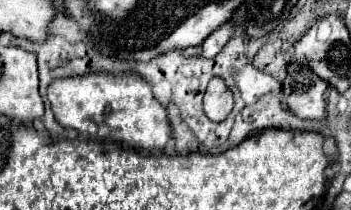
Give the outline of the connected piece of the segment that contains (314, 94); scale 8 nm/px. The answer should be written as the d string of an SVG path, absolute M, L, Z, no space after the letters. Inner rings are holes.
M288 65L288 75L284 79L282 91L288 109L302 119L326 119L326 89L328 83L322 81L312 69L300 65Z

